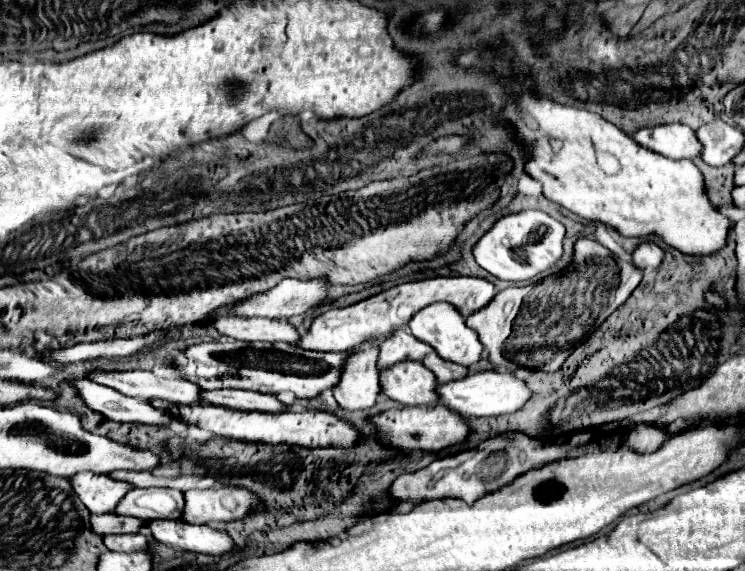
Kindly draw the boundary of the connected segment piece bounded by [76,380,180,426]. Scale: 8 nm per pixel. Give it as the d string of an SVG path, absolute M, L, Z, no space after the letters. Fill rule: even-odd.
M78 380L76 388L92 410L116 422L140 422L158 426L170 426L170 422L180 422L178 416L168 414L162 408L154 408L148 400L124 396L114 388L94 384L92 380Z

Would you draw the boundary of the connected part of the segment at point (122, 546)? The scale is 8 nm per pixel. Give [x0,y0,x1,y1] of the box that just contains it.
[104,532,148,552]

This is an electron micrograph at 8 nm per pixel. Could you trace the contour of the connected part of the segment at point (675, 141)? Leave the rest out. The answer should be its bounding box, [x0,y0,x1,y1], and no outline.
[634,124,702,160]

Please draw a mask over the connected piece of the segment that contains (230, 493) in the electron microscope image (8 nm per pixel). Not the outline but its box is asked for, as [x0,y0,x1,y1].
[182,488,266,528]

